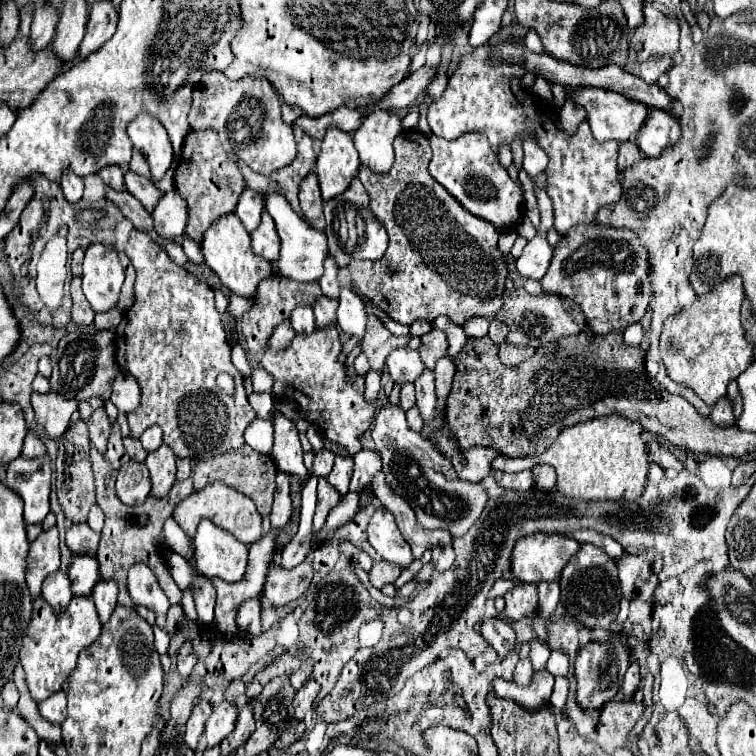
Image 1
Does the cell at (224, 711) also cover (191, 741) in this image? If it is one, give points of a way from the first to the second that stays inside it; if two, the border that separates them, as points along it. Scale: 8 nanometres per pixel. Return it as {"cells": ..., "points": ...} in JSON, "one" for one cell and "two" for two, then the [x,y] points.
{"cells":"two","points":[[201,743],[201,736],[203,736],[206,721],[208,720],[208,717],[212,714],[213,706]]}

